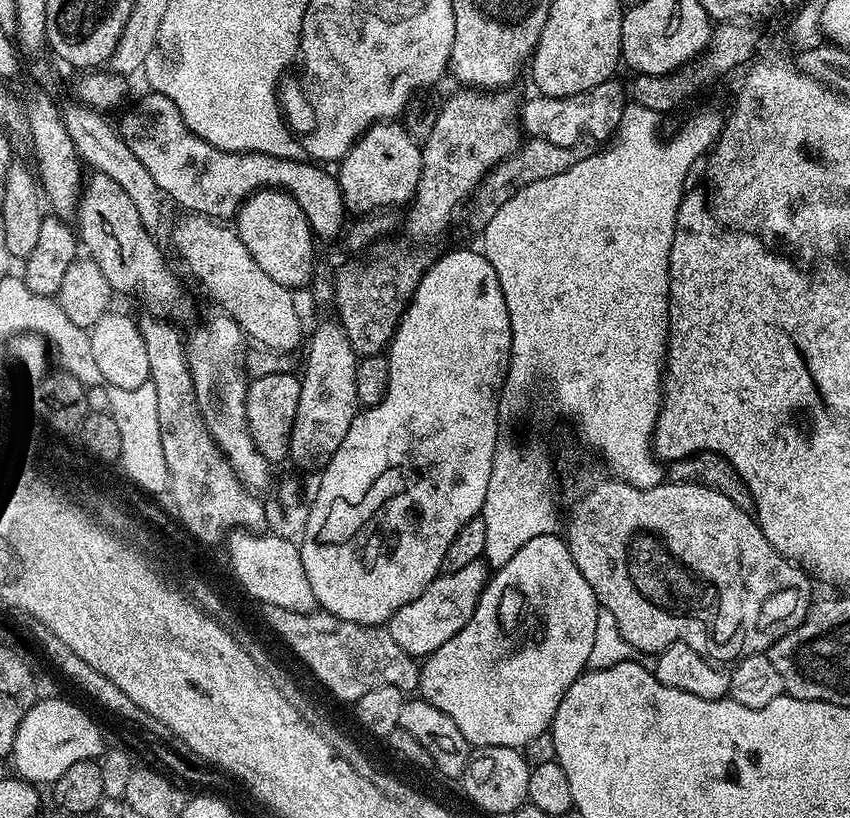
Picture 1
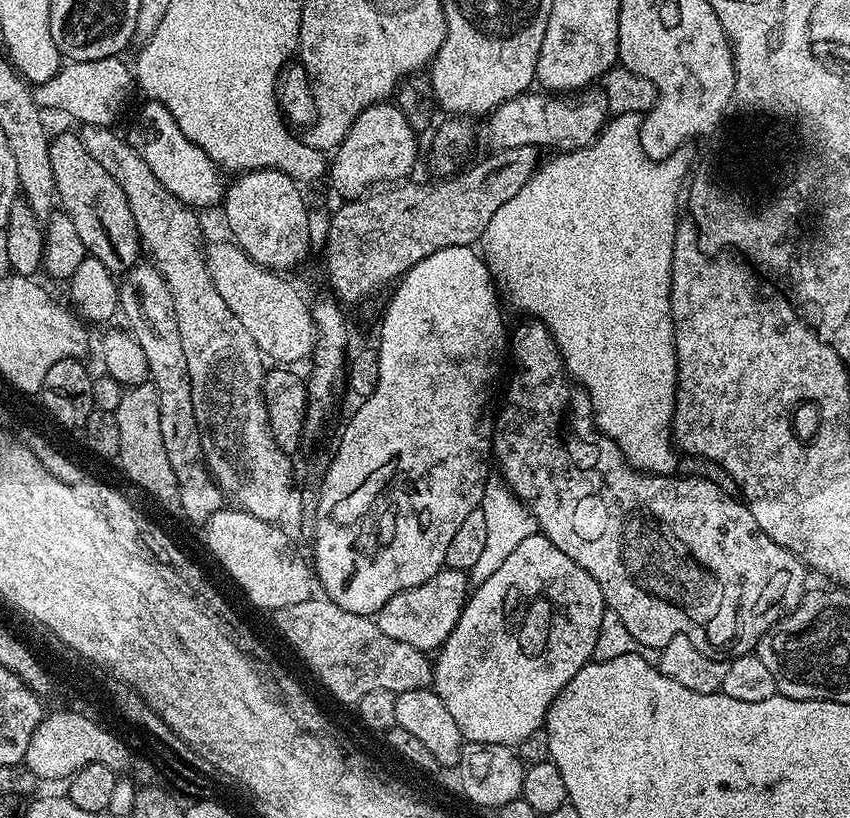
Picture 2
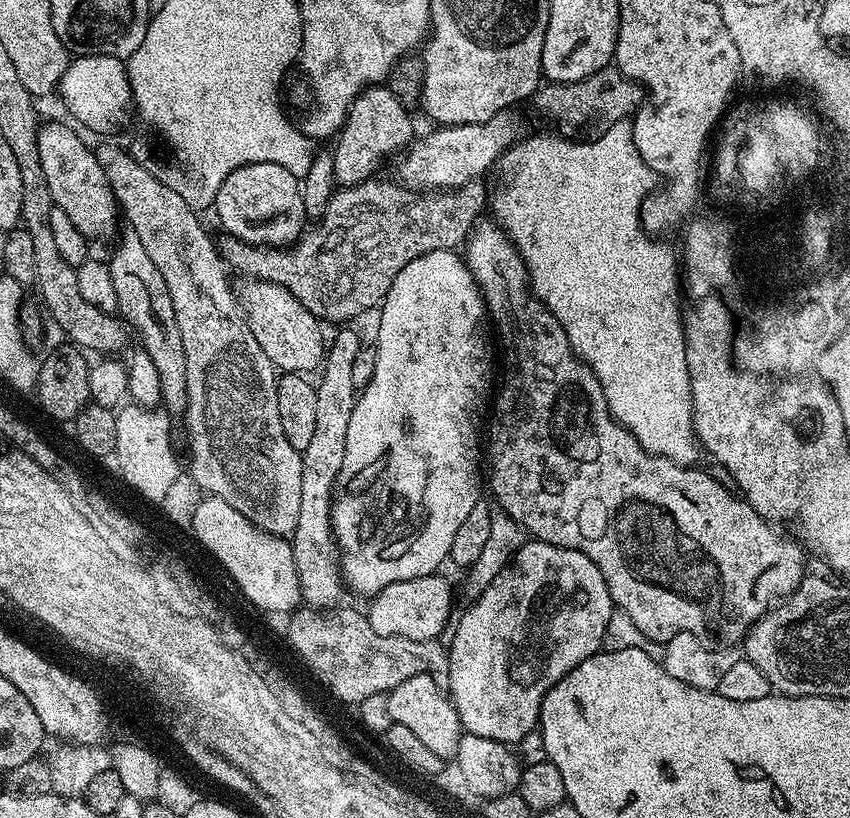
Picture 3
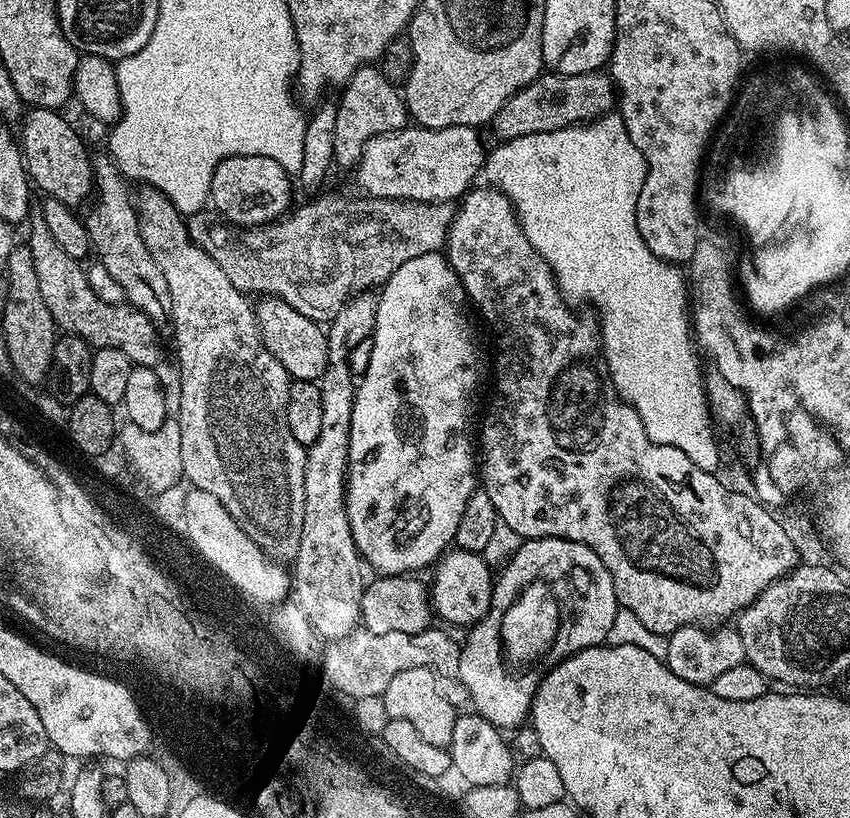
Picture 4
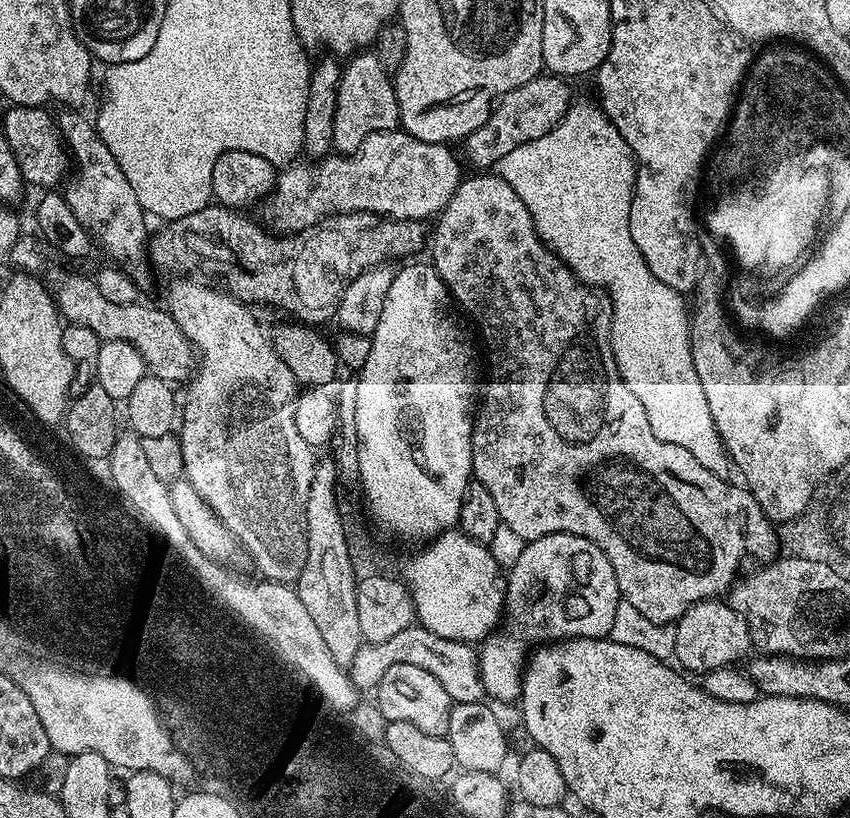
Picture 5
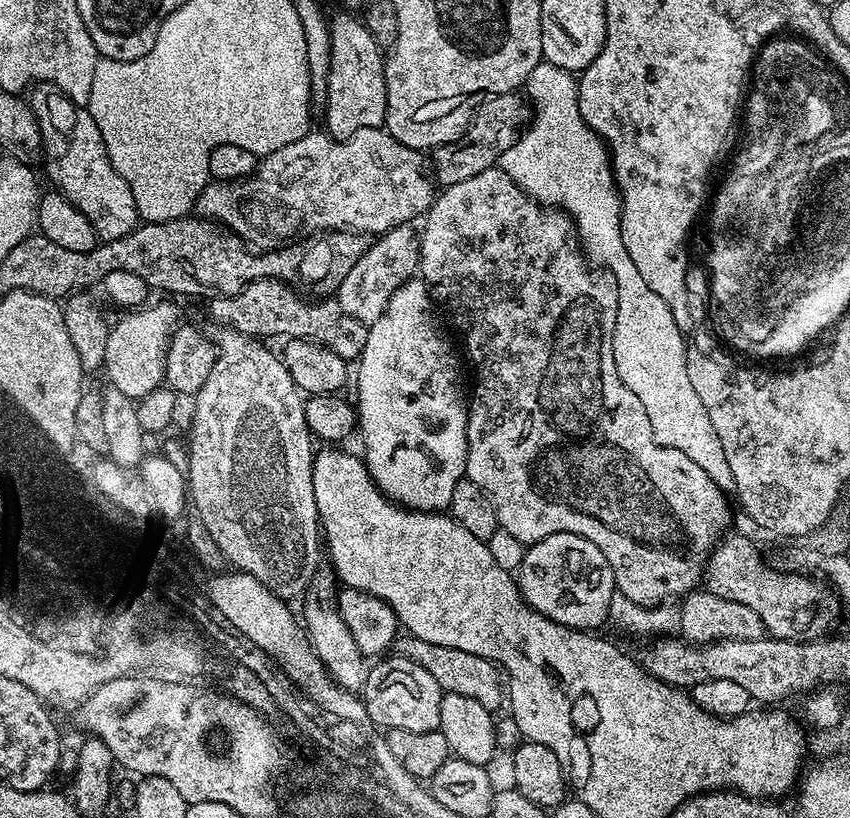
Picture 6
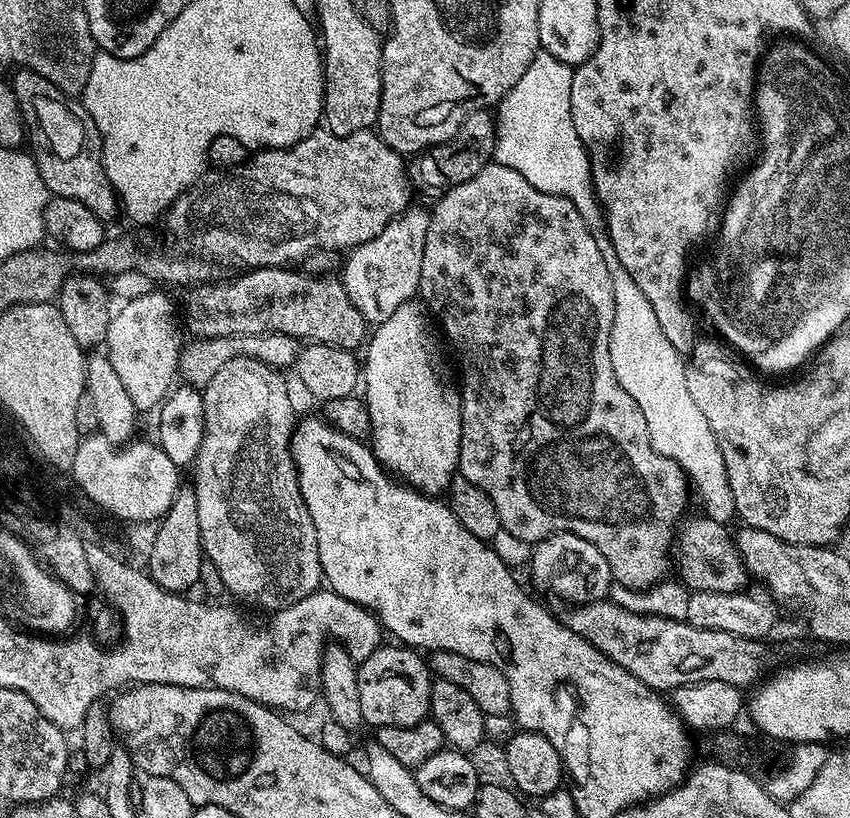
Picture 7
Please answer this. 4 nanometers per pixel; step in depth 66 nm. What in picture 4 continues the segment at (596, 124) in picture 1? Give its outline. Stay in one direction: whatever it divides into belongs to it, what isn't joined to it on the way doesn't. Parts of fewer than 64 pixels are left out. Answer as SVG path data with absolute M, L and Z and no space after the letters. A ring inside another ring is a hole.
M405 126L399 132L388 132L384 136L376 136L368 145L364 147L364 153L360 156L360 162L354 169L356 175L356 184L361 193L365 196L373 196L374 198L382 198L383 200L413 200L415 204L447 204L456 202L463 197L464 193L469 191L475 183L474 178L481 173L486 155L485 149L482 150L482 142L480 140L481 133L475 128L467 128L466 126L454 126L453 128L422 128L419 126Z

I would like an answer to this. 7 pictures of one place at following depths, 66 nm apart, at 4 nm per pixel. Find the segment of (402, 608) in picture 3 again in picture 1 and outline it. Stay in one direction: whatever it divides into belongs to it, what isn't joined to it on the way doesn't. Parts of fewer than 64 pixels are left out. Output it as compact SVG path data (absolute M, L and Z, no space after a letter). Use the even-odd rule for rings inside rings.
M483 559L470 562L470 566L463 570L444 572L432 580L430 586L426 586L426 590L414 598L414 602L406 602L406 606L398 609L388 620L386 629L406 654L427 658L470 621L489 579L490 569Z

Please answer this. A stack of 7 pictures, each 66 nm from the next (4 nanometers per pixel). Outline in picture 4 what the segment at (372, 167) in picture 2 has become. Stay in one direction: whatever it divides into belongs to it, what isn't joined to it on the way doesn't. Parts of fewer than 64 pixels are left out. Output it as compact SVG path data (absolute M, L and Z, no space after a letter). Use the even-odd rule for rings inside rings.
M369 66L359 68L347 84L343 85L344 92L338 99L337 126L334 135L335 167L355 169L364 153L364 147L376 136L384 136L388 132L399 132L409 123L408 109L404 107L404 98L401 89L391 84L379 67Z

